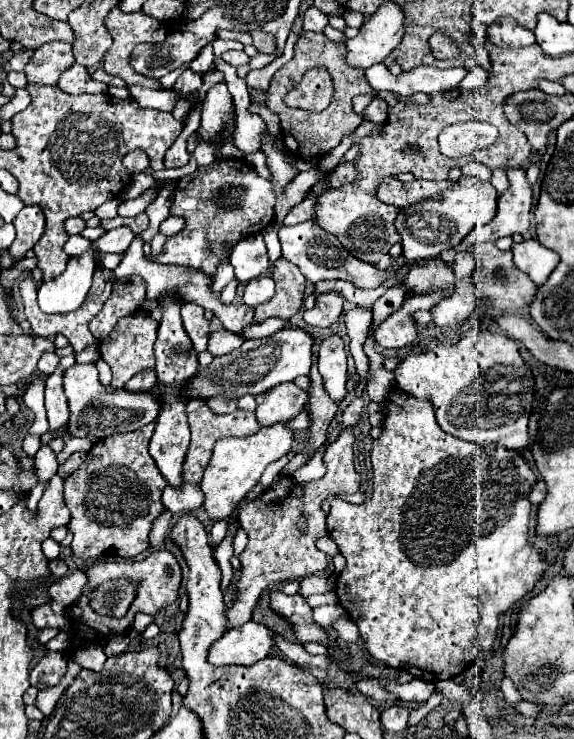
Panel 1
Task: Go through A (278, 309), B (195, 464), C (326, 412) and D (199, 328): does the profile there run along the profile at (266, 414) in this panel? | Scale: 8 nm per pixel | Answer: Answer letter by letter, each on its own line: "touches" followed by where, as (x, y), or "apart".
A: apart
B: touches (257, 419)
C: touches (307, 400)
D: apart

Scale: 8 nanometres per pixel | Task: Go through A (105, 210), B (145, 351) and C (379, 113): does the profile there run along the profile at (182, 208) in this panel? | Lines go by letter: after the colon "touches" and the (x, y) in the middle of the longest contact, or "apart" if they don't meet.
A: apart
B: apart
C: apart

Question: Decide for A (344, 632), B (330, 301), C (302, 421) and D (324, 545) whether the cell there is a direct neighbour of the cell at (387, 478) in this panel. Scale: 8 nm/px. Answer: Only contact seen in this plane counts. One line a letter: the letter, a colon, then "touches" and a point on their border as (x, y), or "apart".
A: touches (356, 626)
B: apart
C: apart
D: touches (334, 542)

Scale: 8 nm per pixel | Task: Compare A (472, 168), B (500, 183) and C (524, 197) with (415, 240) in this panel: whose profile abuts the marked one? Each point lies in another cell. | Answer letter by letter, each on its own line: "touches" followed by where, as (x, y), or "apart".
A: touches (476, 178)
B: touches (494, 188)
C: touches (480, 224)

